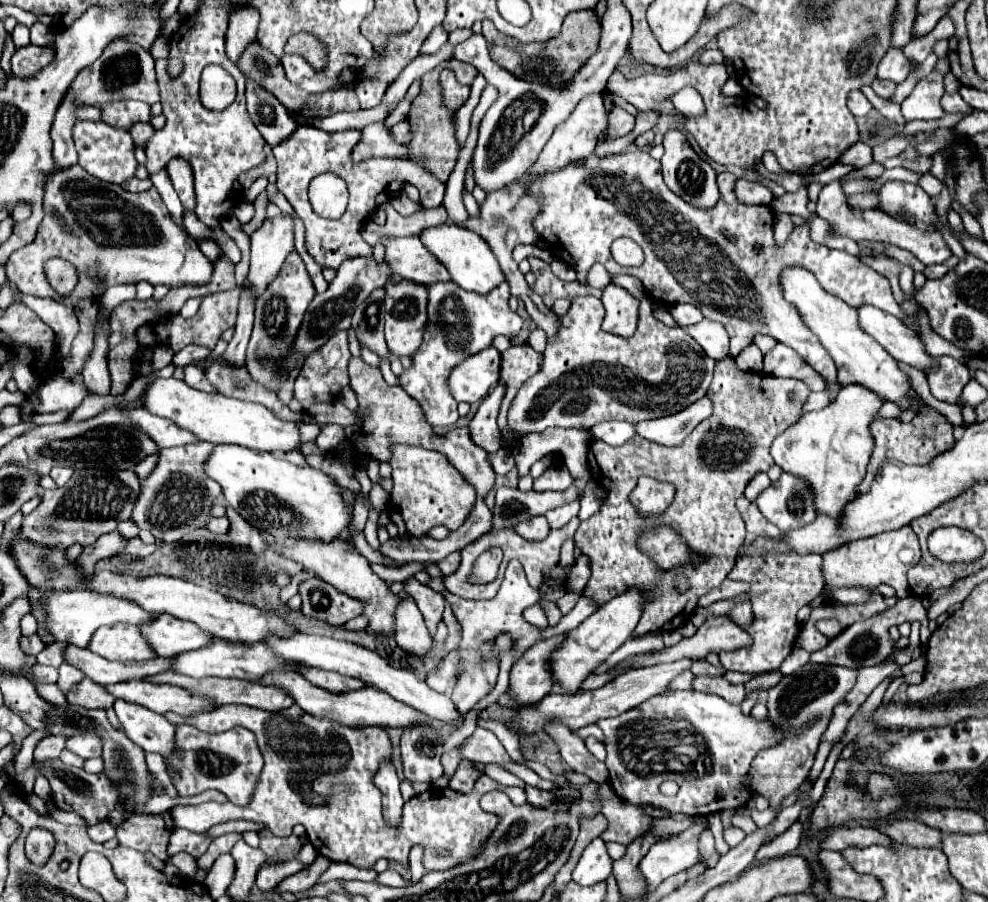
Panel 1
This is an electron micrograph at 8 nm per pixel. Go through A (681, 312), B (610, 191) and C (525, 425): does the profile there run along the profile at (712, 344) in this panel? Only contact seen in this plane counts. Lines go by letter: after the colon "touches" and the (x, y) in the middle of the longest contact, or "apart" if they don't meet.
A: touches (693, 323)
B: touches (725, 330)
C: touches (699, 344)

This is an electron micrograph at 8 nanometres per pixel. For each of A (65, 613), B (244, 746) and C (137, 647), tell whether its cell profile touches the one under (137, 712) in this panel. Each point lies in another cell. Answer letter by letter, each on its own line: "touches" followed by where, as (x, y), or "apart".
A: apart
B: touches (174, 740)
C: apart

